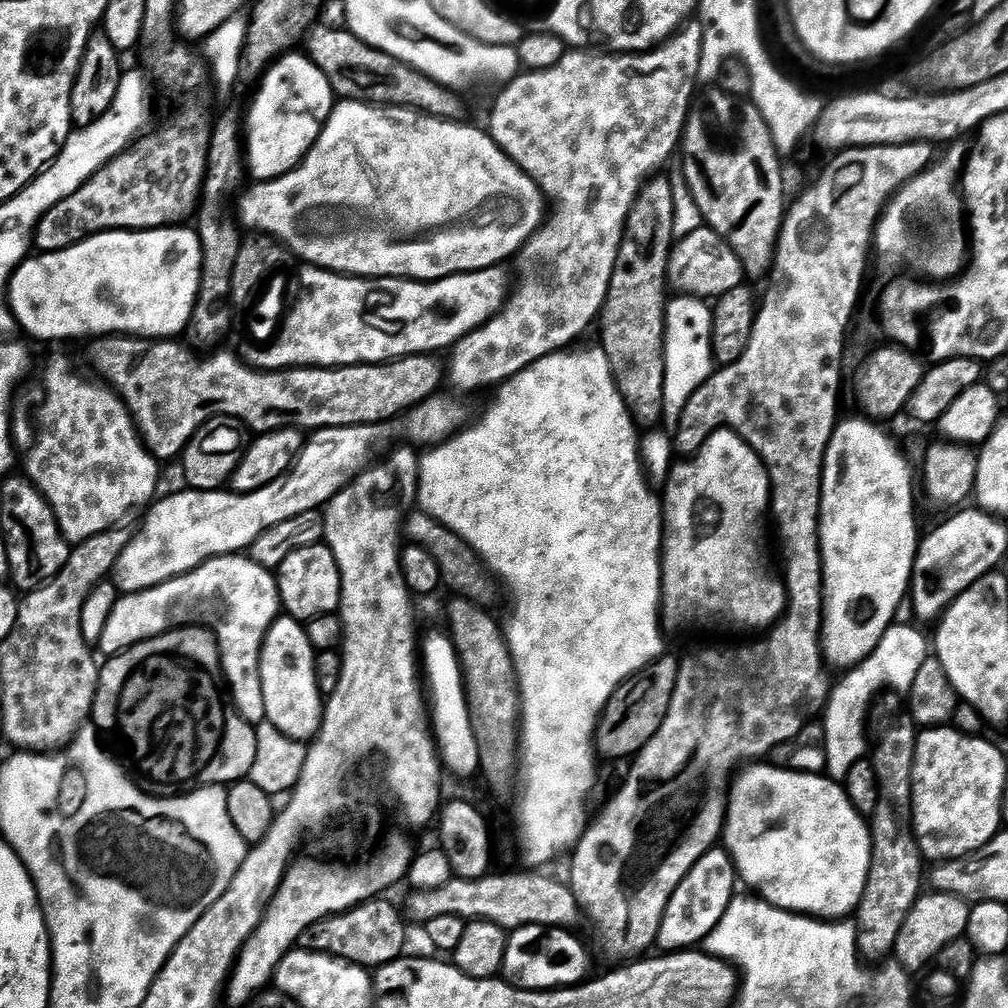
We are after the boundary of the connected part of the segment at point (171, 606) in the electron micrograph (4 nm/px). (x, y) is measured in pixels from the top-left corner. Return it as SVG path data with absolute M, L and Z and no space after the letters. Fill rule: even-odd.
M231 554L215 556L191 572L176 576L164 584L155 585L140 592L128 592L117 599L108 616L105 628L98 641L99 655L104 658L125 652L135 644L141 644L163 632L170 632L192 626L192 618L208 614L214 602L224 604L224 616L238 616L242 626L258 628L256 634L266 635L270 626L281 615L280 585L269 569L263 568L247 555Z

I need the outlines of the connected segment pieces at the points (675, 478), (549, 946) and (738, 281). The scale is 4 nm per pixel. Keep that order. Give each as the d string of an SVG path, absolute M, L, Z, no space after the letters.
M721 430L713 433L703 446L691 458L681 459L671 465L667 483L662 488L662 544L660 554L660 595L662 597L662 624L665 629L676 628L681 624L688 628L764 628L768 630L784 615L788 603L788 593L783 579L767 576L756 565L756 547L764 536L764 516L770 512L770 485L768 471L760 460L759 454L753 450L736 432Z
M540 924L515 929L508 936L504 951L503 975L515 987L529 990L555 990L581 983L589 975L588 952L570 933L563 928L544 928Z
M701 226L689 236L675 241L668 258L667 283L672 284L680 292L685 292L688 298L719 298L730 290L741 287L745 283L744 264L727 240L723 240L716 231L707 226Z

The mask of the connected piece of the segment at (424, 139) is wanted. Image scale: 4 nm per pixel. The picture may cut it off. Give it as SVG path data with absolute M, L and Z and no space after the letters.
M341 99L333 107L328 119L324 121L316 143L291 172L278 177L277 180L253 183L251 185L253 188L249 187L239 197L239 223L245 229L252 228L248 230L255 230L257 233L272 237L273 240L279 240L293 257L301 256L305 265L326 268L329 272L339 272L345 276L365 278L399 276L427 282L456 276L460 272L477 272L483 268L503 265L504 259L507 256L515 257L527 240L544 223L546 197L538 185L492 141L491 135L483 127L480 129L472 124L460 123L464 122L445 120L426 112L417 112L414 108L393 108L364 104L358 100Z

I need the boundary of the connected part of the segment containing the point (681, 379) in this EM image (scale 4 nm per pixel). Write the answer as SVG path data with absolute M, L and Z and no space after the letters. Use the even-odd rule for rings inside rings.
M704 302L669 303L665 307L663 350L663 431L675 435L682 410L693 394L712 376L716 363L712 358L713 309Z

